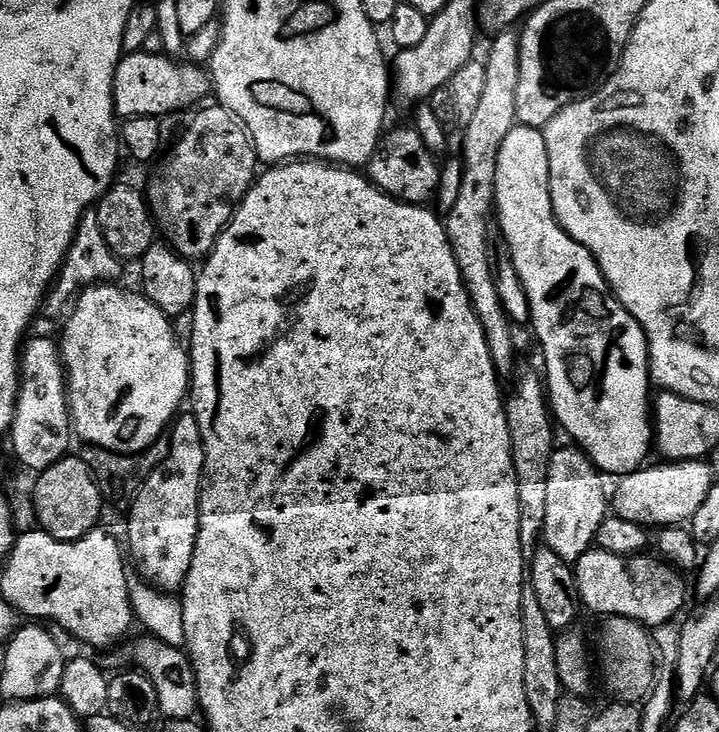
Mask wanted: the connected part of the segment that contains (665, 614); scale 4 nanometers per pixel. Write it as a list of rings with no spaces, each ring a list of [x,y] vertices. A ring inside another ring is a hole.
[[[590,550],[582,554],[582,558],[574,564],[581,605],[587,611],[589,608],[590,611],[597,612],[600,618],[609,616],[630,618],[652,630],[660,625],[671,625],[676,620],[675,616],[684,608],[684,580],[682,578],[684,576],[671,563],[660,558],[655,560],[654,557],[648,555],[619,556],[599,550]]]

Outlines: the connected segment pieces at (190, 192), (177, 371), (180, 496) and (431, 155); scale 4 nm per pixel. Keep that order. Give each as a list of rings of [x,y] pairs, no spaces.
[[[201,107],[195,113],[197,116],[189,122],[172,157],[146,188],[153,217],[163,235],[164,232],[168,235],[167,243],[176,255],[189,262],[208,257],[244,195],[258,179],[258,157],[252,135],[233,112],[215,107]]]
[[[95,283],[92,287],[85,287],[79,293],[74,307],[71,309],[64,325],[65,349],[76,348],[80,357],[70,364],[70,379],[68,382],[68,404],[72,408],[72,431],[77,437],[84,439],[85,445],[93,448],[105,448],[111,452],[145,452],[158,437],[165,435],[169,431],[170,425],[177,419],[181,411],[180,403],[185,403],[190,392],[190,352],[182,341],[176,337],[176,332],[172,329],[173,321],[168,313],[162,311],[154,302],[150,302],[148,297],[139,291],[127,292],[124,288],[116,288],[115,283]]]
[[[181,415],[171,425],[172,441],[166,462],[162,462],[162,466],[150,474],[127,513],[126,548],[131,563],[133,560],[140,571],[139,579],[159,592],[169,594],[179,593],[183,589],[200,533],[200,484],[204,481],[206,450],[195,415],[187,415]]]
[[[415,127],[396,128],[393,132],[391,129],[380,137],[380,145],[366,165],[366,175],[387,196],[403,200],[405,204],[424,206],[435,197],[440,185],[442,164],[436,160],[439,160],[437,153],[422,142],[422,134],[418,134]]]

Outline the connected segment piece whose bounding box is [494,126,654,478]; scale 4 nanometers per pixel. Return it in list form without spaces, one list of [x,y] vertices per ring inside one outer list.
[[[518,126],[506,134],[506,142],[502,142],[502,150],[498,152],[498,174],[496,175],[496,202],[495,211],[498,213],[498,228],[506,238],[510,246],[512,261],[516,267],[516,273],[520,279],[519,285],[524,288],[532,304],[532,314],[536,326],[536,336],[544,347],[544,368],[546,373],[546,387],[548,390],[548,402],[552,410],[555,423],[568,431],[568,436],[573,445],[600,469],[601,473],[613,478],[628,476],[636,472],[645,463],[648,451],[654,448],[654,420],[650,415],[650,396],[648,400],[648,388],[650,389],[650,361],[648,359],[648,339],[642,330],[640,323],[621,306],[616,299],[609,283],[604,278],[604,271],[598,266],[596,259],[556,221],[556,211],[552,205],[552,191],[550,190],[550,158],[546,154],[546,138],[539,128],[525,128]]]

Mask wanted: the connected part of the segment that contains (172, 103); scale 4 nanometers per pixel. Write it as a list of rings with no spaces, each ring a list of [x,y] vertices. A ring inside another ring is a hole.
[[[145,51],[127,53],[114,74],[112,97],[117,117],[121,121],[132,120],[136,116],[165,118],[171,112],[180,112],[183,108],[195,109],[204,102],[199,100],[210,96],[209,73],[201,65],[191,62],[179,64],[180,62],[167,54],[155,56]]]

